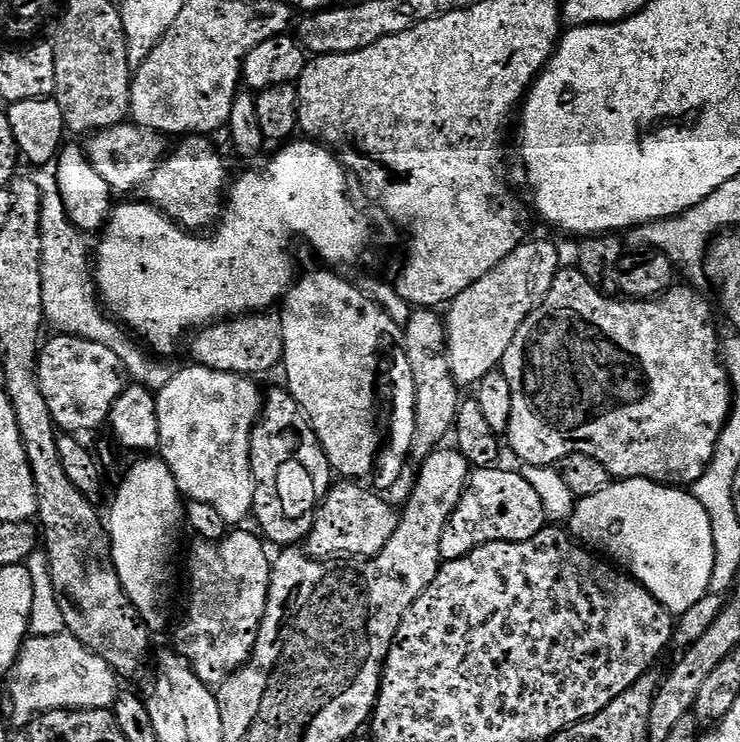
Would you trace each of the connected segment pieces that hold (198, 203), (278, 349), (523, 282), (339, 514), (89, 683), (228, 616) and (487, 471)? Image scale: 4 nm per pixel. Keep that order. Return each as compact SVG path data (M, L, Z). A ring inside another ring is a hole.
M208 136L183 137L181 144L184 145L180 152L161 159L146 185L147 203L157 208L172 223L179 224L193 234L211 229L219 221L226 203L224 160L218 153L211 152L210 141Z
M248 314L205 325L193 335L195 337L190 344L191 361L215 372L230 372L249 378L259 377L258 374L264 374L274 367L277 369L283 361L280 322L275 315L268 315L272 314Z
M525 239L490 274L478 278L474 286L462 290L446 308L446 343L450 370L457 385L476 386L480 380L503 365L506 350L522 322L546 298L557 272L562 267L560 252L548 240Z
M336 482L328 492L328 497L319 501L315 509L312 530L306 539L306 551L316 558L371 558L376 556L390 542L396 529L397 509L387 504L383 495L375 491L363 492L351 488L351 483ZM336 555L336 556L332 556Z
M69 634L32 636L25 639L7 681L13 725L23 725L33 716L53 712L56 708L111 709L118 695L116 681L118 676L112 667L87 649L78 638Z
M244 530L229 531L219 540L200 540L188 552L188 609L176 628L174 648L181 657L188 660L193 674L209 686L219 686L225 677L239 671L251 658L267 602L268 582L272 573L270 552L268 556L264 549L265 541L255 531L240 531Z
M501 466L491 468L475 469L468 477L468 484L464 487L462 498L454 510L454 514L448 520L446 530L442 534L440 543L441 561L457 560L466 554L473 552L478 546L483 544L517 544L526 542L534 538L539 532L543 532L546 527L546 517L542 500L538 498L530 482L520 476L519 471L507 472Z

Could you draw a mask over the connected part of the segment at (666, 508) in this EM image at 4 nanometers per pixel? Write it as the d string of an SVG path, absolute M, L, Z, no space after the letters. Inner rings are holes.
M617 479L598 490L598 494L579 497L566 521L566 528L577 541L580 539L586 547L601 552L613 565L637 580L673 617L680 618L683 612L690 611L709 595L715 554L710 518L698 498L683 487L669 487L650 480Z

